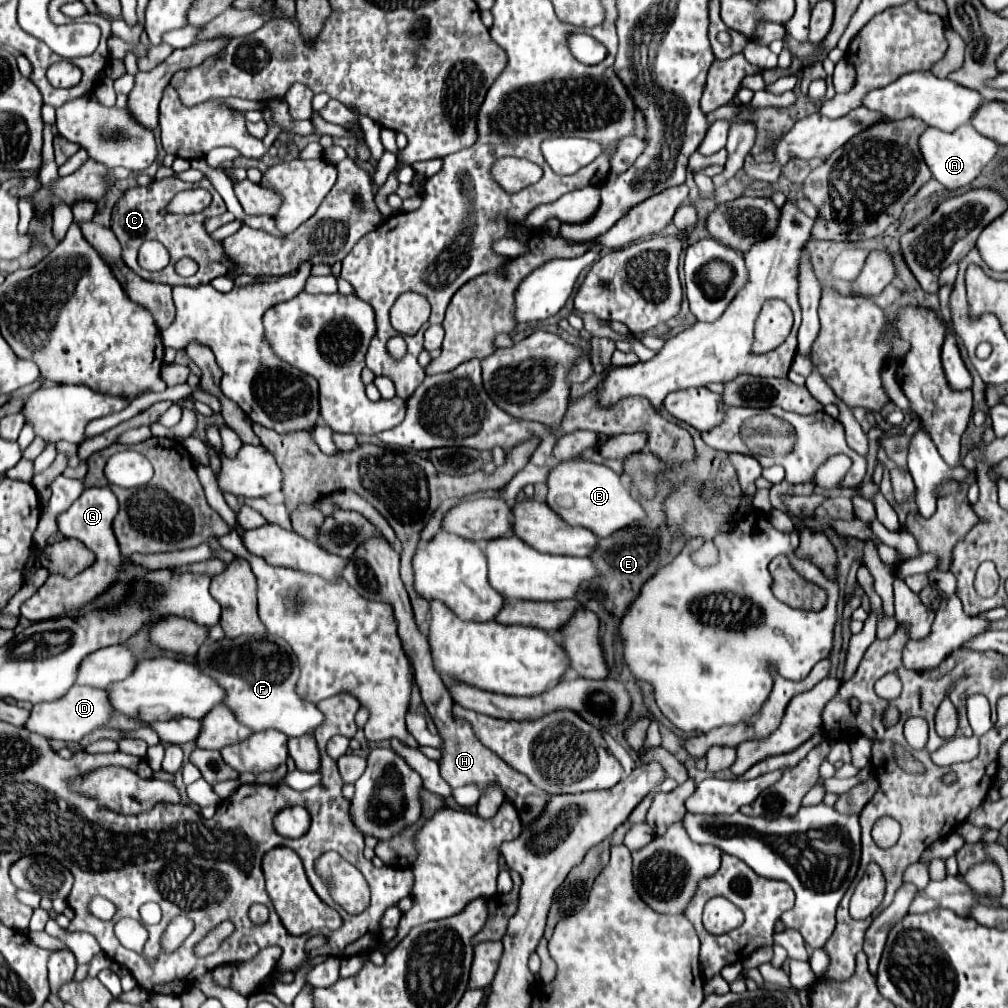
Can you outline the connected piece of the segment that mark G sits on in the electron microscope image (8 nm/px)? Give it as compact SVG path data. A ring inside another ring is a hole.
M103 486L103 488L85 490L65 512L57 516L59 532L67 538L79 538L95 554L95 562L87 570L83 570L79 576L71 579L59 574L50 574L45 584L27 602L23 602L23 606L20 607L20 615L34 622L61 618L71 612L79 612L83 606L91 604L97 596L101 596L113 586L119 570L127 566L119 552L117 538L113 534L113 518L117 510L119 510L119 504L117 504L115 494L111 492L109 486Z

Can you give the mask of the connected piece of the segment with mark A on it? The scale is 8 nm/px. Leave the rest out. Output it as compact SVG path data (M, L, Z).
M963 124L953 132L941 132L937 128L927 128L919 136L919 148L923 154L925 164L929 166L935 180L939 180L947 190L957 190L963 186L969 186L973 178L983 170L987 162L993 160L993 154L997 154L997 144L973 130L971 124Z

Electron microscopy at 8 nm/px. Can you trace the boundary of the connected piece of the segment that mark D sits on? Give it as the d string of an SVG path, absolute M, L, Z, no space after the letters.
M73 686L65 696L57 698L57 700L33 704L31 714L25 722L25 728L29 732L41 734L45 738L55 738L55 740L65 740L65 742L79 742L91 730L95 730L99 726L105 726L109 722L111 714L115 714L115 712L107 702L107 690L97 690L97 688L89 688L89 686Z

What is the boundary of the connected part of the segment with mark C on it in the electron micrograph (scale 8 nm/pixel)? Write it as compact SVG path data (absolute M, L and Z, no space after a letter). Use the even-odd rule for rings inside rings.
M165 178L165 180L155 180L149 186L135 186L123 192L123 196L115 202L113 212L111 212L111 230L115 232L117 240L123 246L123 262L141 278L149 280L149 282L159 282L159 284L169 284L169 286L177 286L177 284L185 284L185 286L201 286L201 284L209 284L215 276L229 276L231 270L231 262L225 258L223 254L223 246L221 242L213 242L211 236L205 232L203 228L203 220L209 216L221 216L226 212L227 208L223 198L219 196L219 192L211 186L211 182L205 178L199 184L189 184L183 182L179 178ZM189 188L205 188L213 194L213 202L201 212L201 214L191 214L191 216L183 216L183 214L167 214L165 206L169 204L169 200L179 192L179 190L189 190ZM145 240L157 240L163 246L167 246L169 254L171 254L171 262L167 268L159 270L159 272L149 272L143 270L137 264L137 250ZM183 256L193 258L199 264L199 270L195 276L183 278L175 272L175 264L177 260L181 260Z

